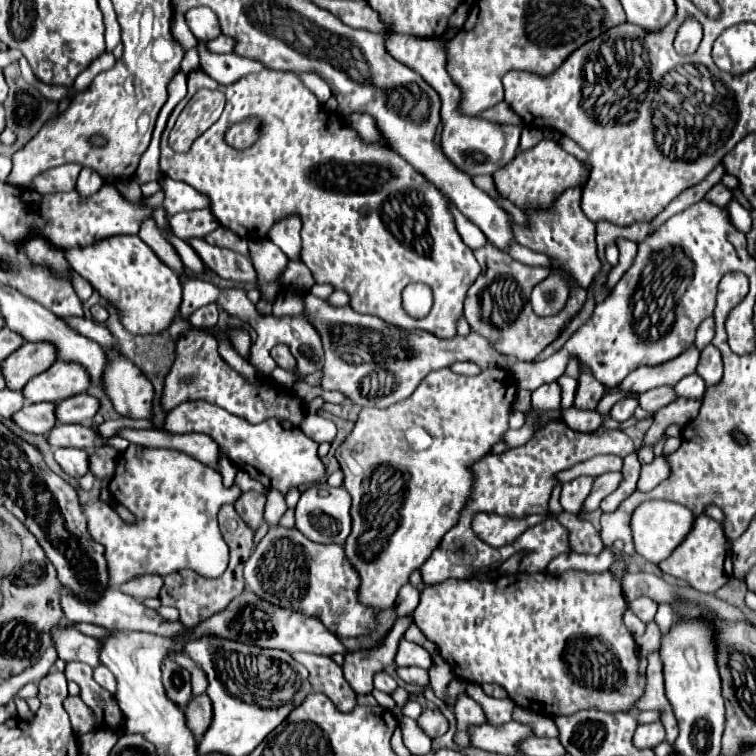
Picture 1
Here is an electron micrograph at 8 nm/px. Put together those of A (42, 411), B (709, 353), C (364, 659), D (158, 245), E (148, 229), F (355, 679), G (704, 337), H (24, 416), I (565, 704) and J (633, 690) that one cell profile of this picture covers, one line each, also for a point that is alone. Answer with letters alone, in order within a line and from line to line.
A H
B
C F
D E
G
I J

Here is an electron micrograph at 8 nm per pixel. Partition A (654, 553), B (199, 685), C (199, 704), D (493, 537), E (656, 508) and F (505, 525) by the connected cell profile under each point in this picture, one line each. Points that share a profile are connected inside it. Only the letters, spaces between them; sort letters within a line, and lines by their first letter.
A E
B
C
D F

